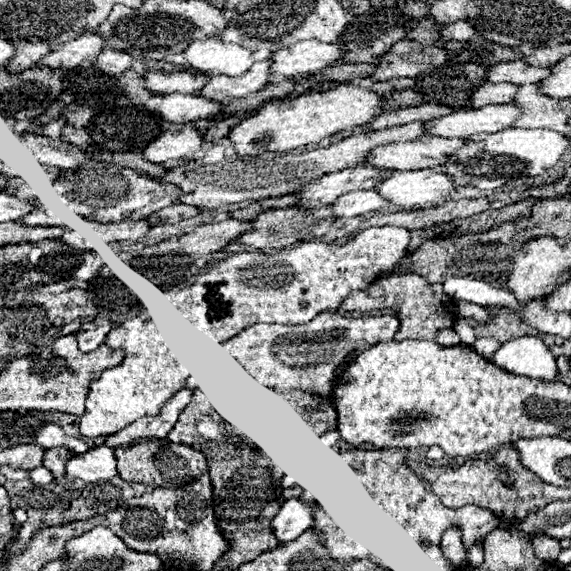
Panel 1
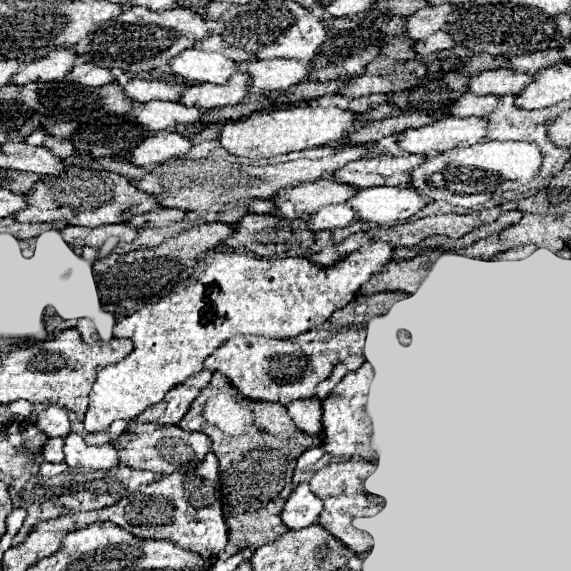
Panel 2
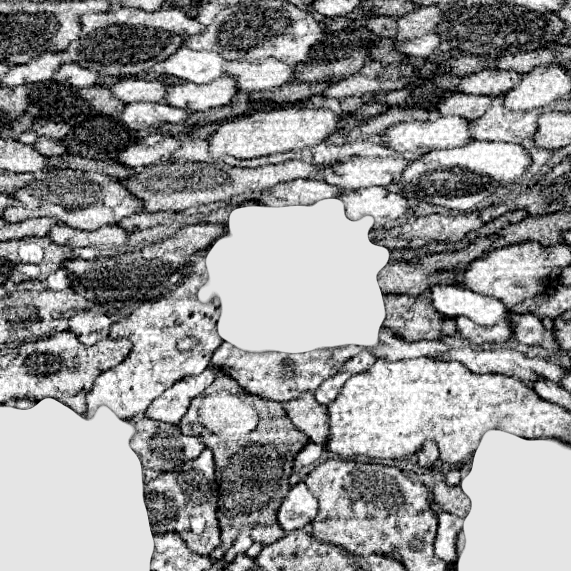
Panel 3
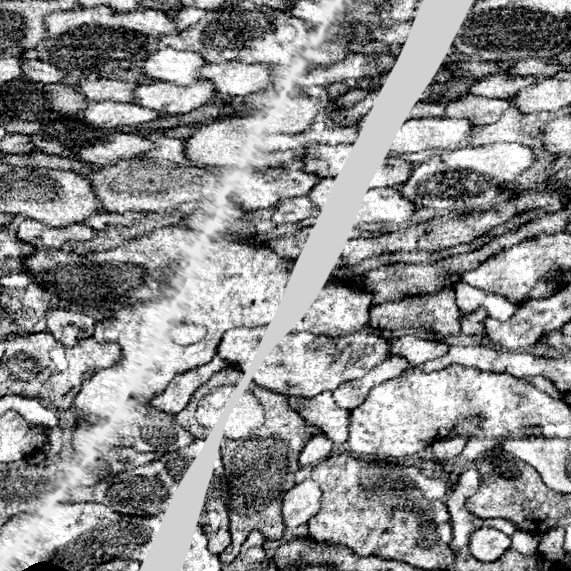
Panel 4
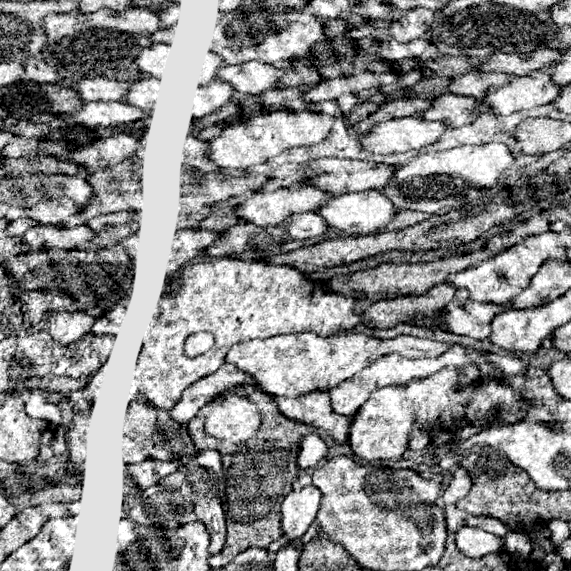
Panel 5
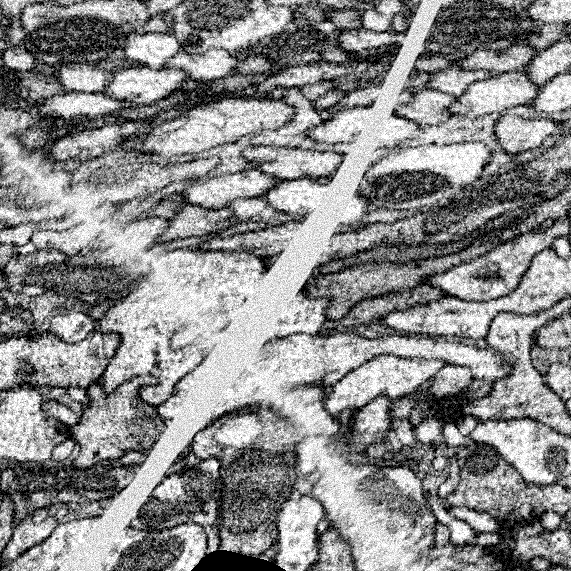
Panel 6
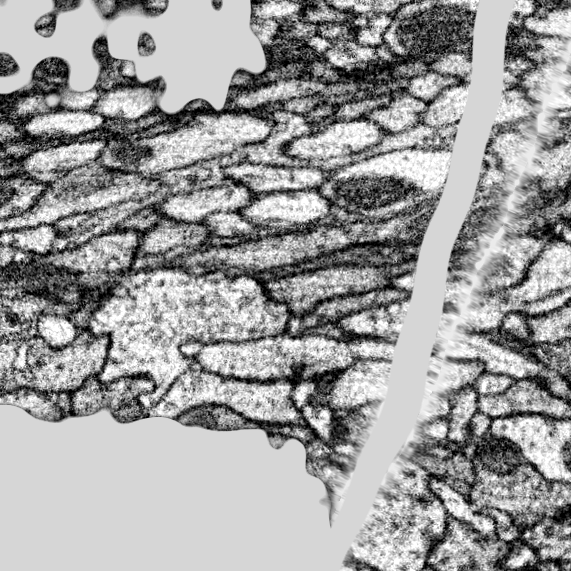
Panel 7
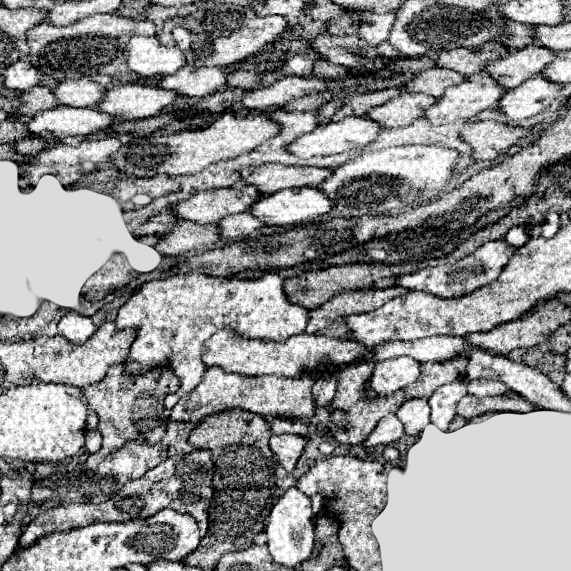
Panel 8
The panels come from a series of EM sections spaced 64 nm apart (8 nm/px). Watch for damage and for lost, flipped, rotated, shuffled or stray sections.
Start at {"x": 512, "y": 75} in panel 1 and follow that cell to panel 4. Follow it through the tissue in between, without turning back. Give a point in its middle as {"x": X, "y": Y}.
{"x": 498, "y": 86}

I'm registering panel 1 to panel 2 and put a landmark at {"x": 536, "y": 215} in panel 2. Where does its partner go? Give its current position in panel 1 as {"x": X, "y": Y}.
{"x": 551, "y": 199}

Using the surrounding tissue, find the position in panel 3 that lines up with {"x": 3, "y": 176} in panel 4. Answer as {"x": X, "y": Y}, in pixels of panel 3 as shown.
{"x": 29, "y": 181}

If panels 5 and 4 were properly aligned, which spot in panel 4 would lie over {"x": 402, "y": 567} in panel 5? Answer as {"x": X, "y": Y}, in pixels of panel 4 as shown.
{"x": 402, "y": 562}

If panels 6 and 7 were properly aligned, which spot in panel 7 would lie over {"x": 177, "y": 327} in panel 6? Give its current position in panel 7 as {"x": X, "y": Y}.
{"x": 164, "y": 334}

